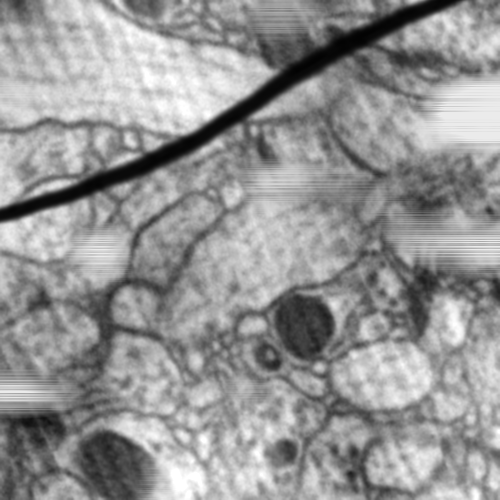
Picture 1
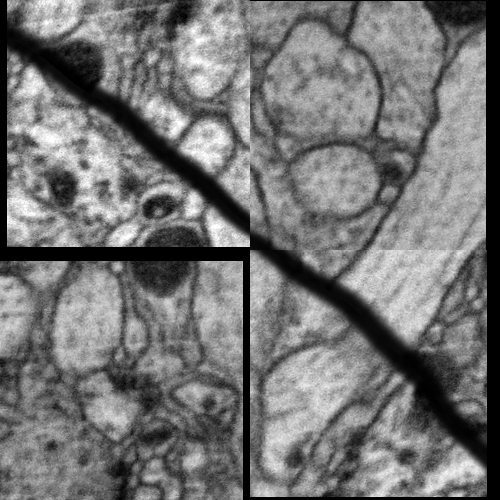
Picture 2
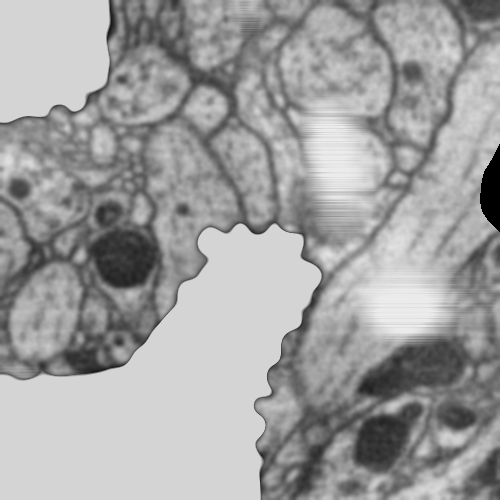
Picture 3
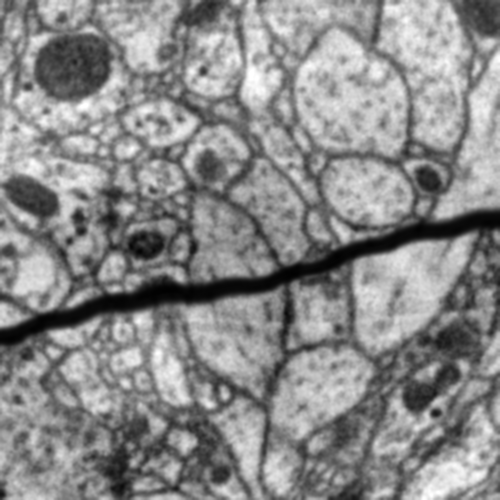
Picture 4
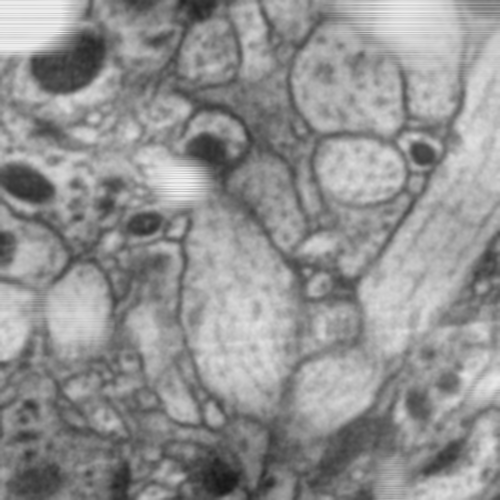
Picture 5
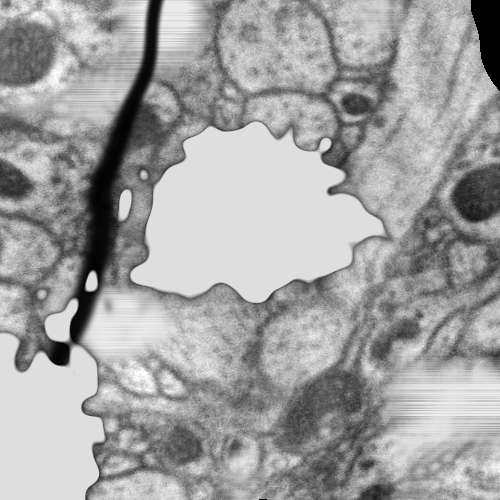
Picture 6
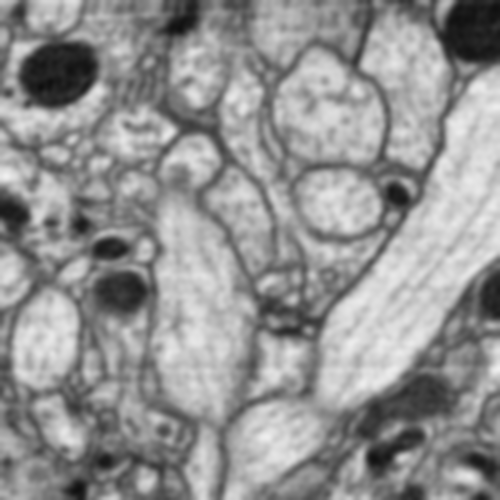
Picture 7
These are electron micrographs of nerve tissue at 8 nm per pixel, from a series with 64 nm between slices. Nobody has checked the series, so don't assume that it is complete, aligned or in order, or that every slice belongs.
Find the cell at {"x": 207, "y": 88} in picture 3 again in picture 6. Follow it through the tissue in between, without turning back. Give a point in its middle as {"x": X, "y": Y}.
{"x": 144, "y": 111}

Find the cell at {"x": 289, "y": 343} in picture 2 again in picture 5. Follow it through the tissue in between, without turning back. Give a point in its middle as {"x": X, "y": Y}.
{"x": 333, "y": 322}

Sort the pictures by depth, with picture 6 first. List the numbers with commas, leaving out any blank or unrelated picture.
6, 5, 4, 7, 2, 1, 3

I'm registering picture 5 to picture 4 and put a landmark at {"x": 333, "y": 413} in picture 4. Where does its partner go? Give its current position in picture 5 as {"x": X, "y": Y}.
{"x": 336, "y": 426}

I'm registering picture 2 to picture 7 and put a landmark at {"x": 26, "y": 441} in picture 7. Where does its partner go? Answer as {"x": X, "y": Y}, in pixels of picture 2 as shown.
{"x": 70, "y": 423}

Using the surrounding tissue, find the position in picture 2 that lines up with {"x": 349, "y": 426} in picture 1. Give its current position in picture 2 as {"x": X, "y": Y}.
{"x": 52, "y": 274}

